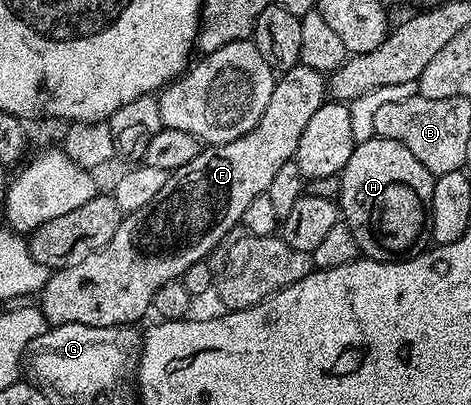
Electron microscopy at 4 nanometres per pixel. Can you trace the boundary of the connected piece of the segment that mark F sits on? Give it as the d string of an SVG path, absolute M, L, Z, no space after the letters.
M300 63L293 69L282 72L275 80L273 97L261 113L261 121L249 129L237 141L208 146L181 169L170 172L157 197L141 209L124 214L113 241L97 253L85 257L85 261L72 267L60 267L48 274L47 284L37 296L37 306L51 325L93 325L94 327L125 327L138 324L146 311L152 310L151 302L161 285L182 280L191 265L206 260L211 250L222 244L242 224L245 209L249 209L253 197L266 195L269 184L281 169L292 162L297 153L297 141L305 133L305 125L328 98L328 76L317 69L309 69Z

